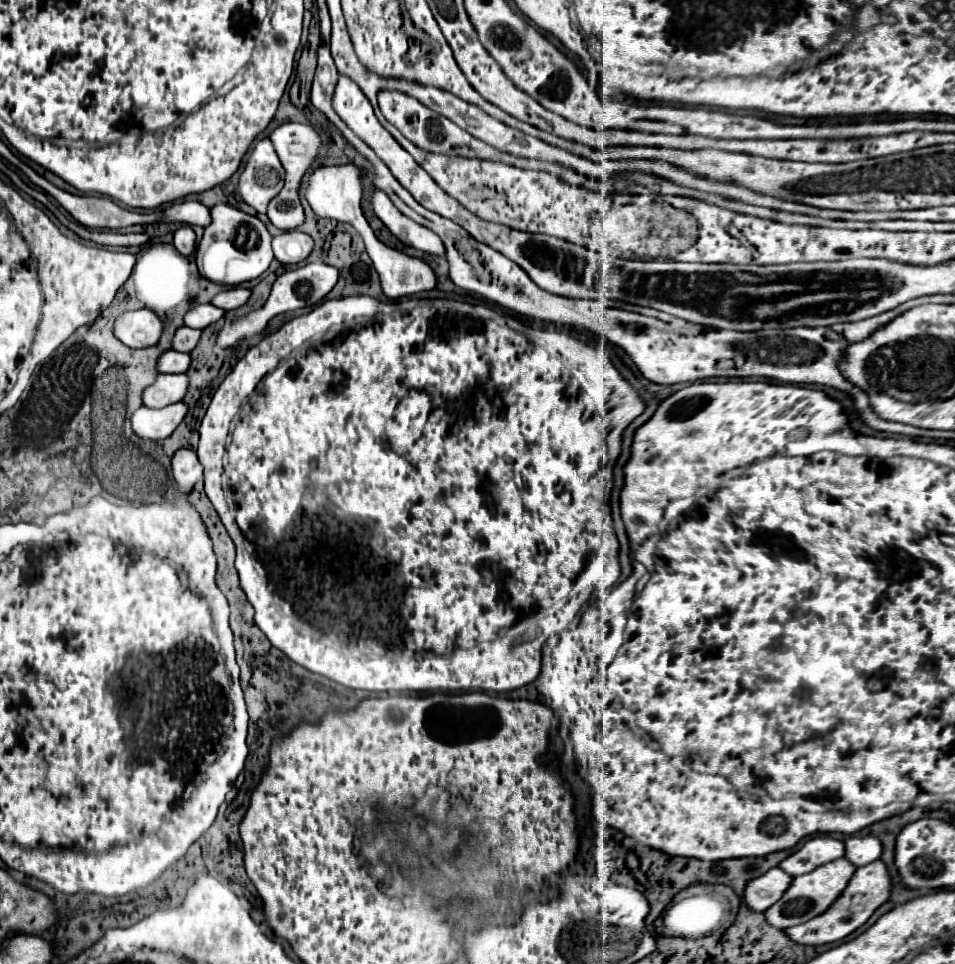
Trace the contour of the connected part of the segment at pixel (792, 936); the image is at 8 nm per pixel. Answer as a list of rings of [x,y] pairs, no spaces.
[[[875,860],[863,868],[857,868],[853,874],[853,882],[845,888],[845,894],[825,910],[825,914],[819,914],[817,918],[811,918],[809,922],[803,922],[801,926],[791,926],[789,930],[783,930],[789,940],[797,944],[807,944],[807,946],[821,946],[821,944],[831,944],[847,938],[851,932],[855,932],[859,926],[863,926],[869,916],[889,898],[891,890],[891,880],[887,874],[887,868],[881,860]]]

